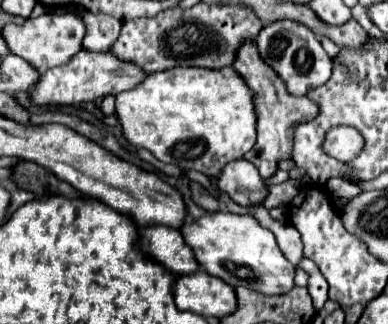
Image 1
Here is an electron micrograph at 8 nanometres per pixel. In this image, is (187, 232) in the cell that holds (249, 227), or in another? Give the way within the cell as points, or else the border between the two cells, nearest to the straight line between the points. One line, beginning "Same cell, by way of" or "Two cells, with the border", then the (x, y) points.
Same cell, by way of (234, 223), (211, 228)

